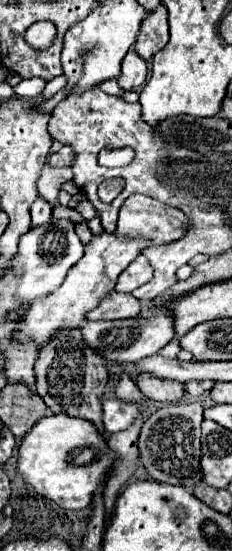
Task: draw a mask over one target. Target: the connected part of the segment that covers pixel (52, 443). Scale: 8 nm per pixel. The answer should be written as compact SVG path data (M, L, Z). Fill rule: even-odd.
M48 416L40 418L28 430L20 442L18 448L18 460L16 460L16 472L22 476L26 486L36 490L40 496L56 502L60 508L66 510L82 510L88 508L92 502L92 494L102 482L102 478L108 474L112 466L114 454L108 448L106 440L100 438L100 432L96 426L82 418L72 416ZM90 448L92 460L90 462L76 462L76 452Z

